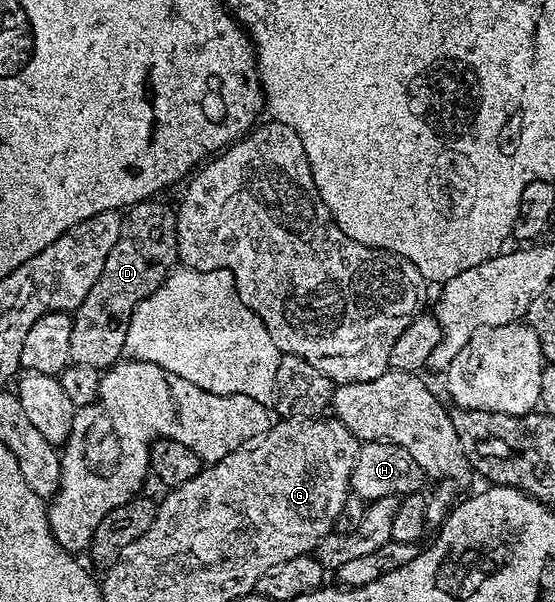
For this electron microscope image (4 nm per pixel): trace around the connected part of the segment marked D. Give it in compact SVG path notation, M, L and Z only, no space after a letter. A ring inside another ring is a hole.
M158 198L147 199L123 215L121 237L117 237L117 245L109 249L101 277L97 277L85 301L73 312L73 334L69 337L71 363L89 365L89 369L102 373L120 362L124 358L125 333L129 333L129 321L137 305L153 294L179 263L176 208L159 202Z

